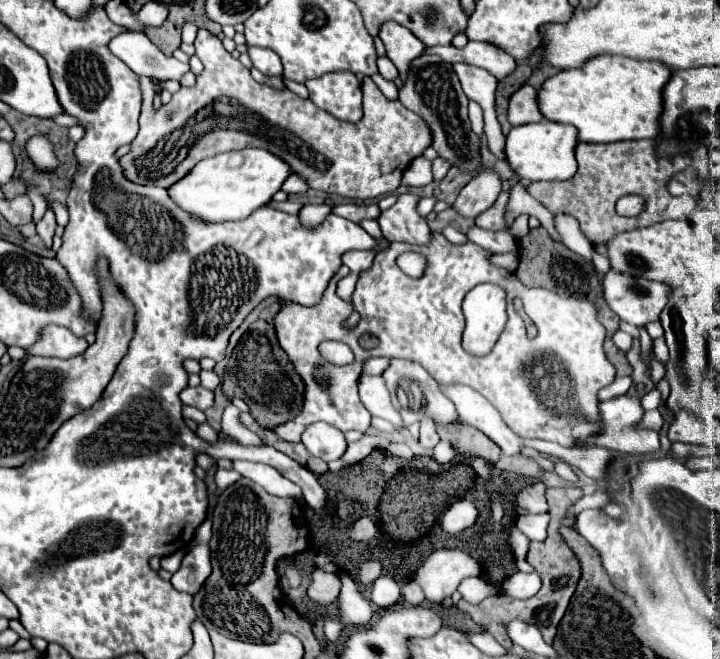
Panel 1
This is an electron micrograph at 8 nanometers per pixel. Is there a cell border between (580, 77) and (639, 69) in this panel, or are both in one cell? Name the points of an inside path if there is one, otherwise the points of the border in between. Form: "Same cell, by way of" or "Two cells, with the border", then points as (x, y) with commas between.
Same cell, by way of (639, 73)

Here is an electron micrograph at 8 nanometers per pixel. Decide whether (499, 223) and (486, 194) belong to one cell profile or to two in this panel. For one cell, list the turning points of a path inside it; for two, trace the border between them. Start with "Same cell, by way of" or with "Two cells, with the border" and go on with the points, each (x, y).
Two cells, with the border (476, 220), (479, 217), (479, 214), (482, 214), (485, 210), (487, 210), (487, 208), (490, 208), (497, 201), (499, 194), (504, 189)

